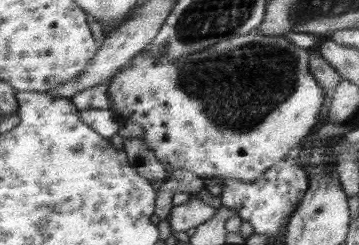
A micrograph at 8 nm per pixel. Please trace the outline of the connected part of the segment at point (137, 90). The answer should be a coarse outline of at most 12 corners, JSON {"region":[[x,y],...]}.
{"region":[[309,52],[136,53],[109,110],[155,159],[255,181],[317,122]]}

